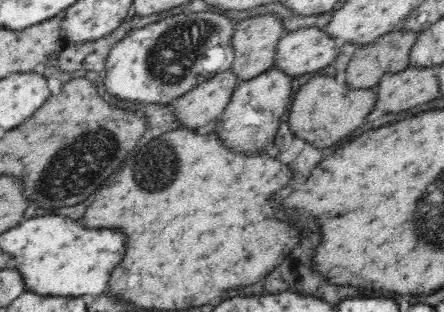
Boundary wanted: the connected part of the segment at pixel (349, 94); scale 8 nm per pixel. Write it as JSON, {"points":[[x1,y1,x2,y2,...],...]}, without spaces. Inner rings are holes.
{"points":[[326,74,310,79,299,89,294,95,289,113,290,129,320,149,334,145,340,137,358,129,376,105,376,91,368,88,352,89,346,83,338,83,335,77,326,77]]}

